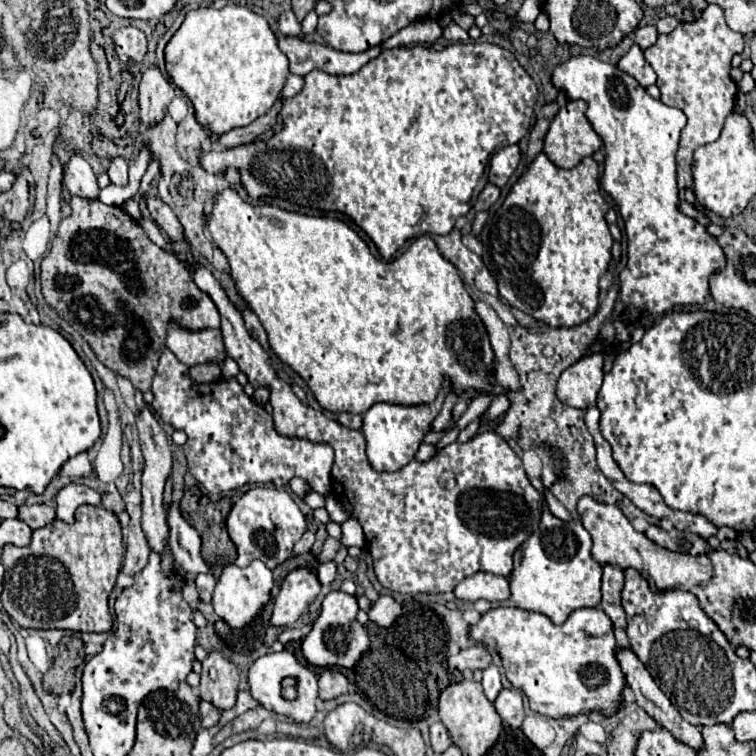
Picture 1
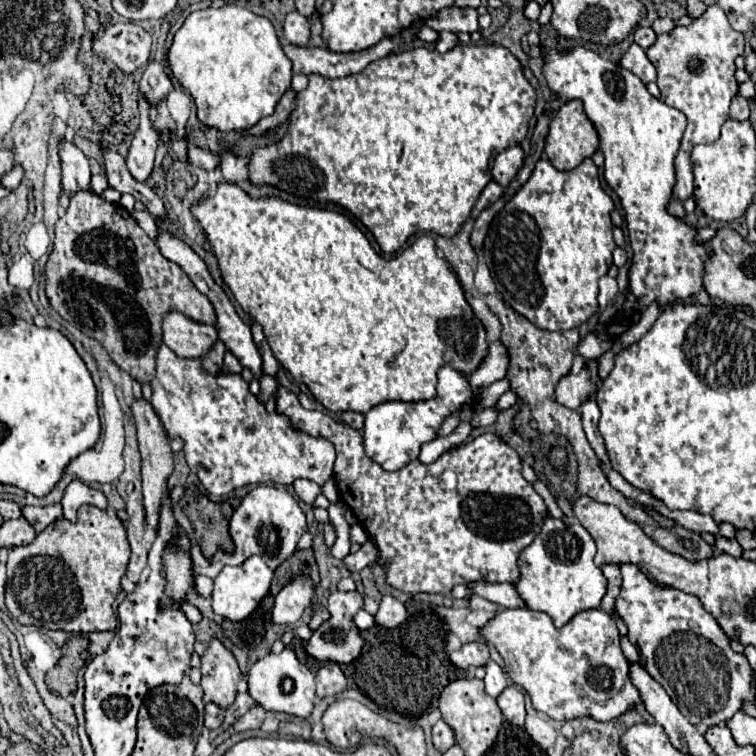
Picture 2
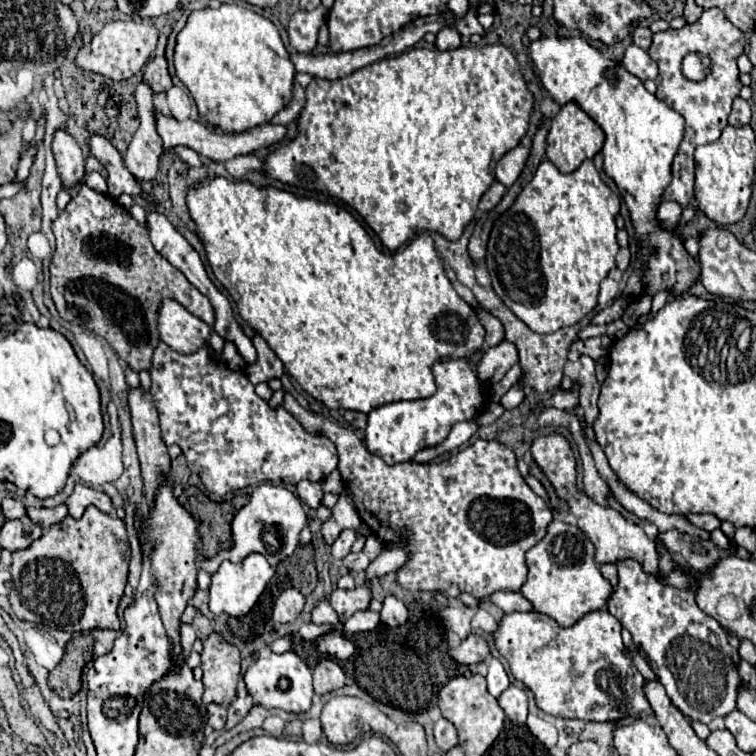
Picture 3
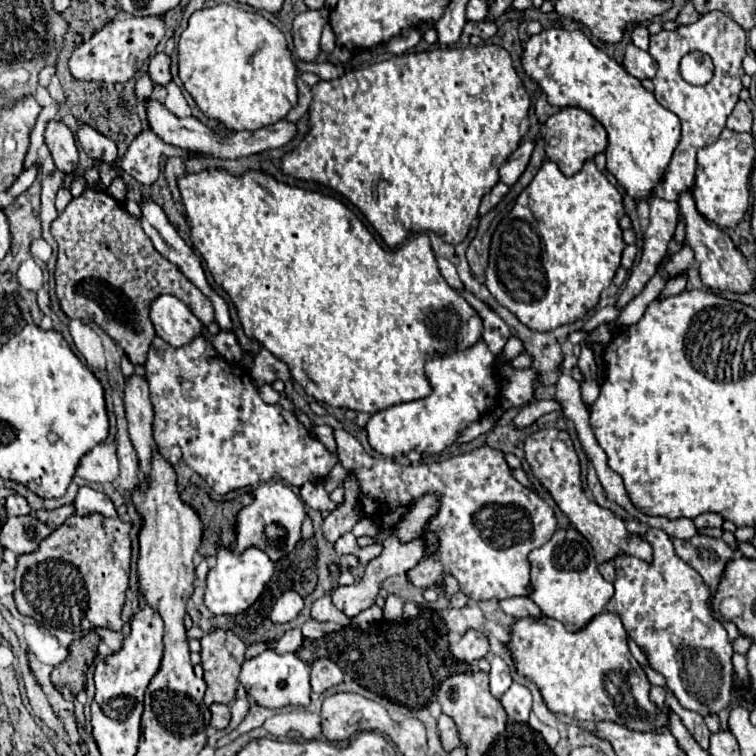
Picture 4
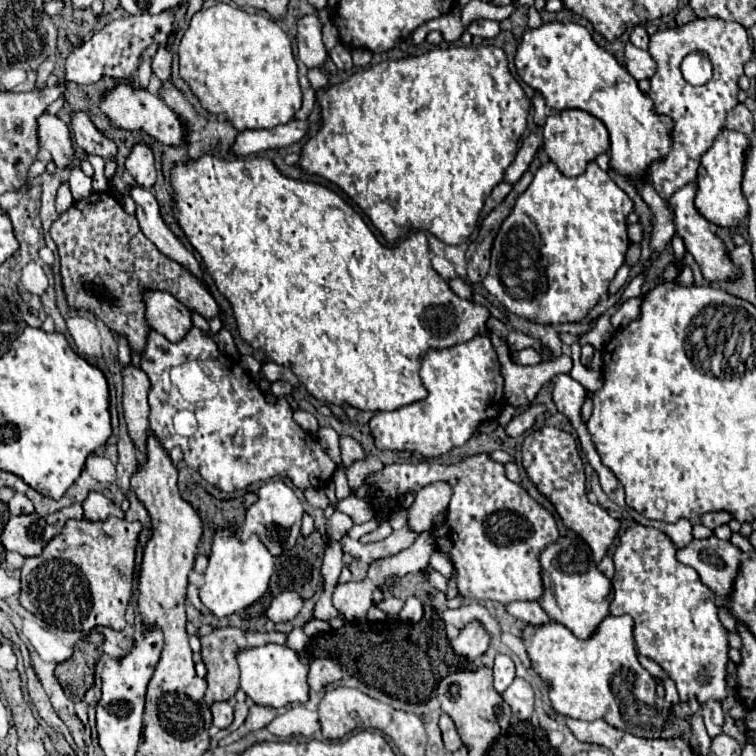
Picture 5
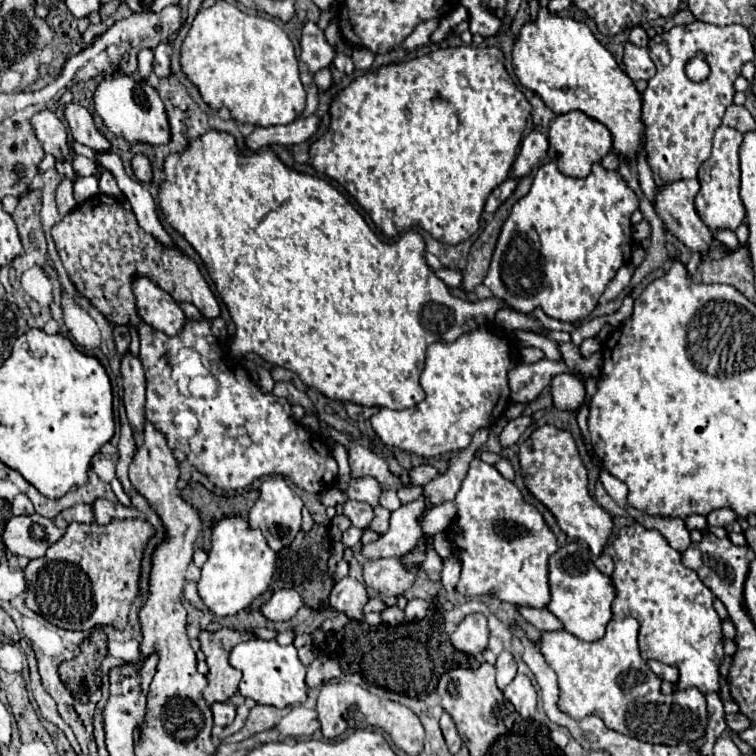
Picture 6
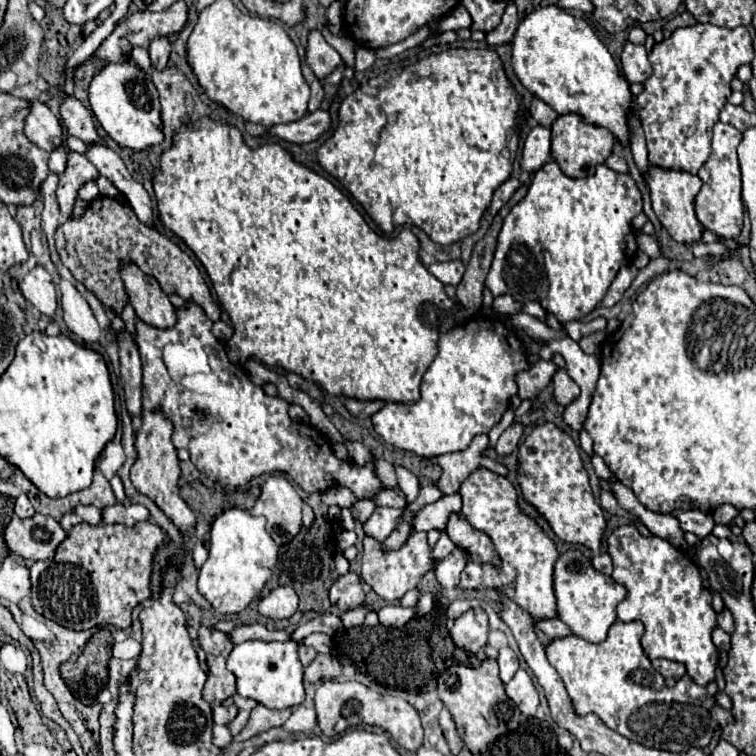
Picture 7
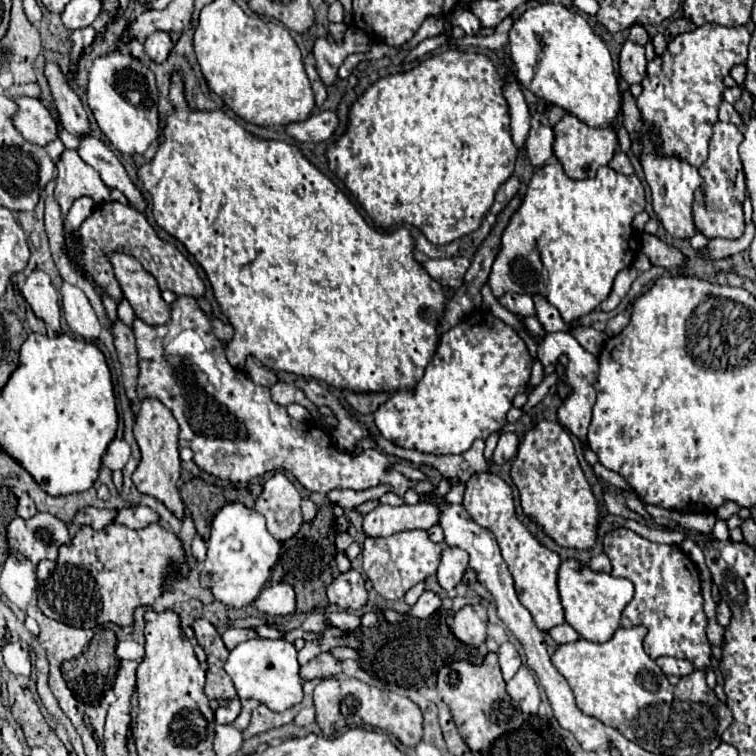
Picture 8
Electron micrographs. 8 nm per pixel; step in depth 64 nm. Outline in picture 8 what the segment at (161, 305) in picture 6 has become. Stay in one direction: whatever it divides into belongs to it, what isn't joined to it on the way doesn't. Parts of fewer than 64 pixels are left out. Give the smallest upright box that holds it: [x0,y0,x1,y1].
[112,254,170,326]

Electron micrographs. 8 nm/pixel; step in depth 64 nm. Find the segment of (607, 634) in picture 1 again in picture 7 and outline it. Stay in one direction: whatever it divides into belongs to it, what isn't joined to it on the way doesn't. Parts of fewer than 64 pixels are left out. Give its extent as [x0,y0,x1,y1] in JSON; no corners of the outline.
[546,622,732,752]

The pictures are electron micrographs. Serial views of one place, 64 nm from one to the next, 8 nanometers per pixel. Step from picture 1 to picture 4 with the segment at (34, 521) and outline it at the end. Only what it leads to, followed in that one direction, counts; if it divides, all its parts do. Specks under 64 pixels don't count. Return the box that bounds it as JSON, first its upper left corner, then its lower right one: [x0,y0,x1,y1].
[36,504,74,530]

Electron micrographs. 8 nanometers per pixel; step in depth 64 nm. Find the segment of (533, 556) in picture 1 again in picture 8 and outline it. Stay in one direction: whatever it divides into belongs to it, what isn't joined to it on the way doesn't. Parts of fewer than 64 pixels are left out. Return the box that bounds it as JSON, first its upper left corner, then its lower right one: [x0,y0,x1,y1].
[558,558,632,642]

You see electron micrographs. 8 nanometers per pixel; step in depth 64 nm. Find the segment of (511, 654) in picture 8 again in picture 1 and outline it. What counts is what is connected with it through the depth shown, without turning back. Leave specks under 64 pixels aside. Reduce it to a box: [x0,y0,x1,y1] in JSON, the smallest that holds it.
[482,664,502,702]

